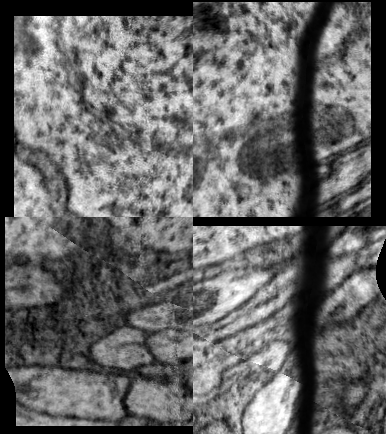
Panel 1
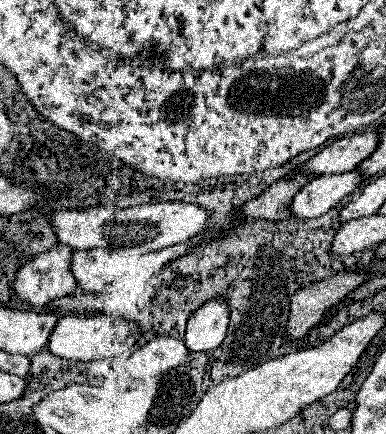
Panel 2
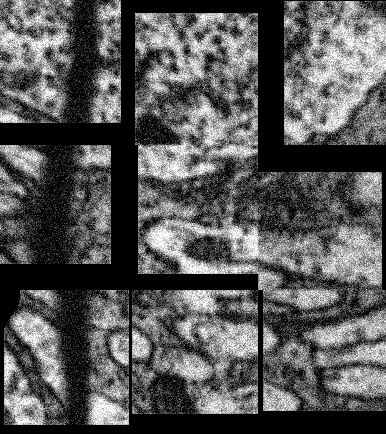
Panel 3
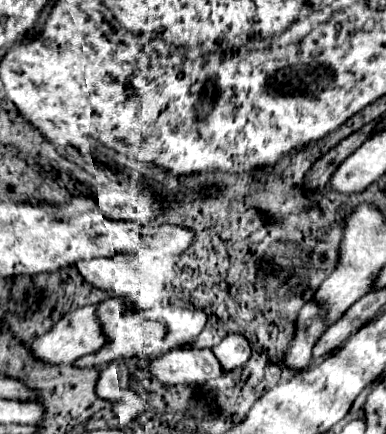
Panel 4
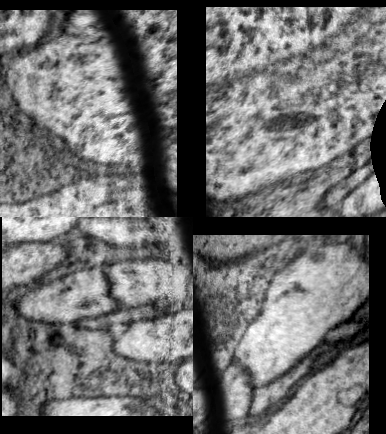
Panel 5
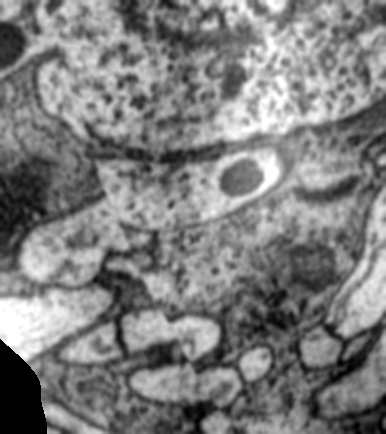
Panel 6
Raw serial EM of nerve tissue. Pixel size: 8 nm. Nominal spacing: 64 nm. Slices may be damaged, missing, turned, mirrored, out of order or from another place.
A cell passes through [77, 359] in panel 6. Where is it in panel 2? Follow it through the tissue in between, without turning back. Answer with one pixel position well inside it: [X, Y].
[40, 282]

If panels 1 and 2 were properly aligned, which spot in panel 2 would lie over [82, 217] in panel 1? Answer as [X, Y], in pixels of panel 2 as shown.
[51, 142]

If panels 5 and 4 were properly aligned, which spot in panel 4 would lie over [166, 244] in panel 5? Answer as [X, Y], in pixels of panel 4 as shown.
[136, 246]

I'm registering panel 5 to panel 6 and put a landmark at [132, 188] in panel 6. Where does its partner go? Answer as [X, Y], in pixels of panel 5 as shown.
[112, 196]

